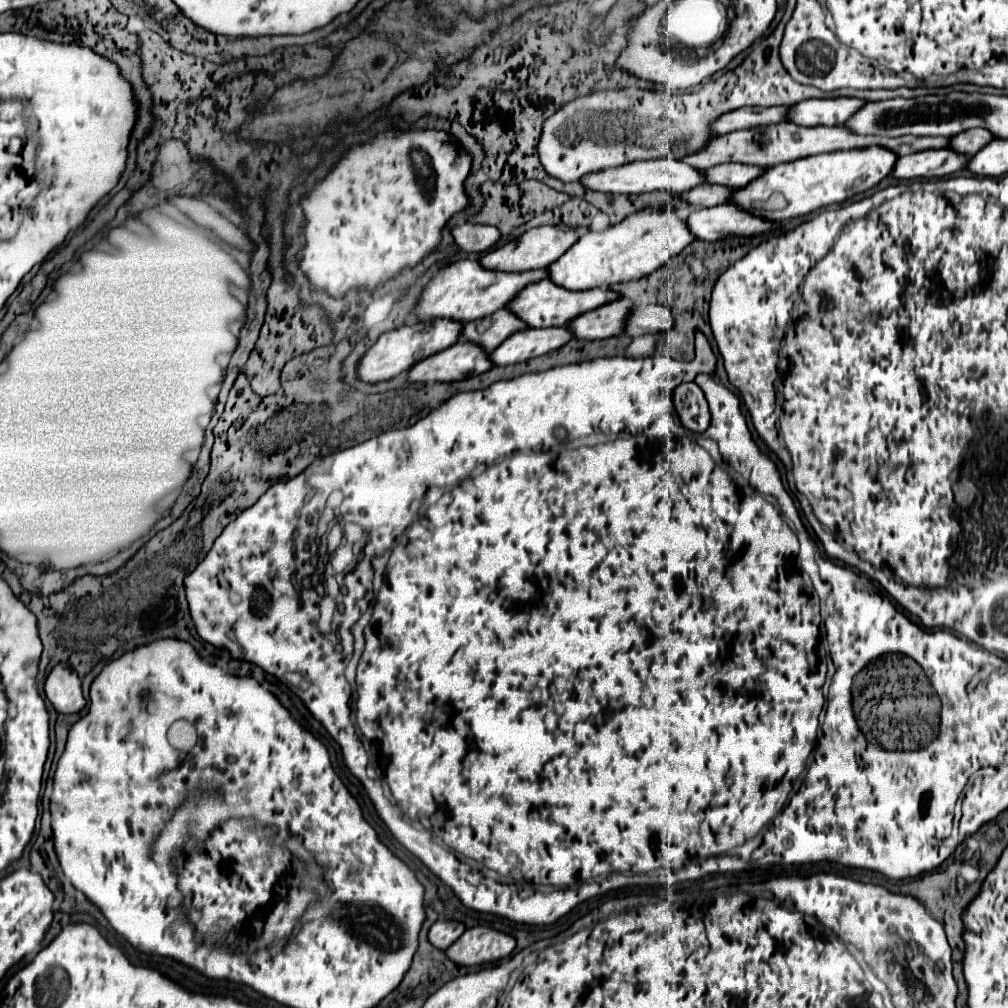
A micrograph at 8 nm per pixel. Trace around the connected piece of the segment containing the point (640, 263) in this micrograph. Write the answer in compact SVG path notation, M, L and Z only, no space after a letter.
M672 205L646 207L632 213L618 225L612 225L604 231L588 231L586 235L582 235L576 245L572 245L554 265L548 267L552 269L550 279L556 285L572 291L584 291L592 287L608 289L612 283L634 281L660 269L672 255L680 253L694 239L696 237L688 229L686 219L680 217Z

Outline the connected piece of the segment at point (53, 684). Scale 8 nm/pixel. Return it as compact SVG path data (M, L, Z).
M56 665L50 671L44 691L58 713L78 713L86 705L80 677L68 665Z

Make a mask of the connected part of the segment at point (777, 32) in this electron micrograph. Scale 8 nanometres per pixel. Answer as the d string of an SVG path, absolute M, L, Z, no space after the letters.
M780 23L758 47L744 59L740 67L732 73L736 75L736 85L726 87L726 75L712 81L694 93L668 93L668 91L642 91L642 89L614 89L614 91L594 91L586 97L578 97L556 111L544 123L544 133L540 137L538 153L544 169L560 181L580 181L582 177L604 171L610 167L620 167L634 161L650 159L682 159L704 149L712 139L712 123L734 109L746 105L796 105L810 97L860 97L862 91L838 89L822 91L812 85L796 83L780 61L780 41L784 35L784 23Z

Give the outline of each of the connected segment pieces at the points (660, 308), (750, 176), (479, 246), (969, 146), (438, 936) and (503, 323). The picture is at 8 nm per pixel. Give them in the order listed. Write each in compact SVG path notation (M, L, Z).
M636 305L626 327L630 337L658 331L668 333L672 329L674 329L674 317L666 305Z
M724 163L724 165L710 167L704 173L708 177L708 183L720 183L720 185L728 185L734 189L742 189L744 185L748 185L750 181L760 177L764 171L766 171L764 167L756 167L756 165Z
M470 223L454 227L452 235L454 235L456 245L462 251L466 251L466 253L490 251L498 243L498 239L502 237L502 233L496 227L490 227L490 225L470 225Z
M968 129L968 131L958 133L956 137L952 137L952 147L950 149L956 149L958 153L974 155L982 147L986 147L992 139L996 139L996 135L988 129Z
M436 921L430 931L428 931L428 941L436 947L436 949L448 949L462 933L464 933L464 925L458 921Z
M500 309L488 317L466 323L462 329L462 337L470 341L480 341L480 345L484 345L488 353L492 353L504 339L526 327L528 325L520 321L520 317L516 317L512 311Z

